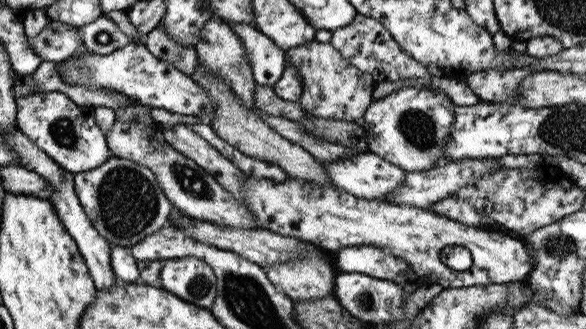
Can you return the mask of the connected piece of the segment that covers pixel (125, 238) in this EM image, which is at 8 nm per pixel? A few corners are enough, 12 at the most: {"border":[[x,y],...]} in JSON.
{"border":[[112,156],[73,173],[78,200],[112,246],[168,224],[155,174]]}

